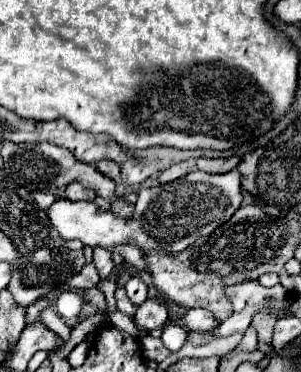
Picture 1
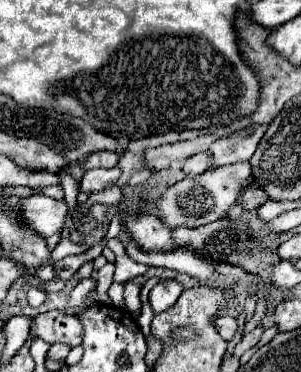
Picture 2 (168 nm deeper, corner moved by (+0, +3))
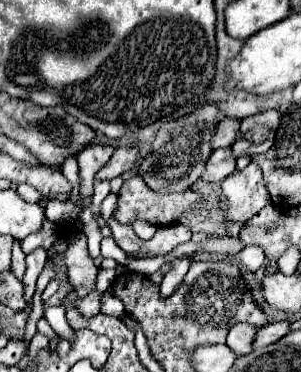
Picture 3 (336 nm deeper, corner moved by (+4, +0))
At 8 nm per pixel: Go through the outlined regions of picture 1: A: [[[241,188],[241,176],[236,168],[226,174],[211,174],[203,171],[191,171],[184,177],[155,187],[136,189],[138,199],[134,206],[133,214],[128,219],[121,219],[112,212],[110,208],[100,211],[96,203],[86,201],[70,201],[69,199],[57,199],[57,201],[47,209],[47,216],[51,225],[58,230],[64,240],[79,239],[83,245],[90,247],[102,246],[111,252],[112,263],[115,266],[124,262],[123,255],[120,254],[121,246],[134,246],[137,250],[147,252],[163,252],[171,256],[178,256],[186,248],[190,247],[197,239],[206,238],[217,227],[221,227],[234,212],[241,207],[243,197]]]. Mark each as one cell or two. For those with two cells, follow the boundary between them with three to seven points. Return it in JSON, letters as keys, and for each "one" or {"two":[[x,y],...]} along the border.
{"A":"one"}

